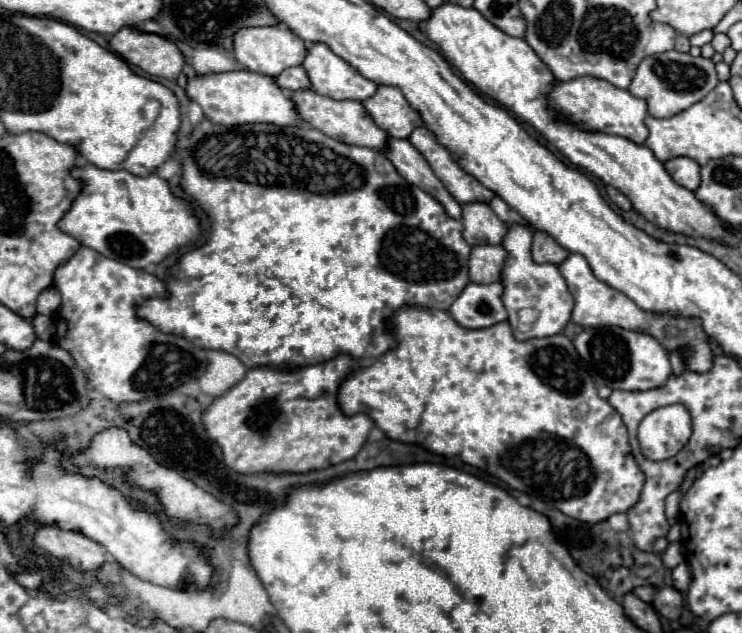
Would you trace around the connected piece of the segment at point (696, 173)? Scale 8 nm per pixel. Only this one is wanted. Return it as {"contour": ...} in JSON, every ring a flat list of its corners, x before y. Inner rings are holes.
{"contour":[[672,158,668,162,664,162,668,174,674,178,674,182,678,182,680,186,688,188,688,190,696,190,698,182,700,182,700,166,692,160,692,158]]}

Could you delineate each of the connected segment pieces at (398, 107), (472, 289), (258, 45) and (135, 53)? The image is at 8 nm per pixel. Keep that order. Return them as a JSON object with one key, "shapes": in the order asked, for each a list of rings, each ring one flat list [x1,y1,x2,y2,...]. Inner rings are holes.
{"shapes":[[[378,86,378,92,364,100,364,108,370,112,374,122,392,138,408,138,412,130,424,124,420,114,394,86]],[[500,282,496,284,468,284,450,306,452,318,464,328,488,328,508,318,502,304]],[[286,26,242,28,234,36,234,52,236,52,236,60,244,68,248,68,252,72,268,74,268,76,278,76,282,70,286,70,290,66,300,66,304,62,304,58,306,58,306,42,302,38,298,38]],[[122,28,110,38,110,46,130,64,160,78,178,78,184,70,186,58,170,38,158,34,138,32,136,28]]]}

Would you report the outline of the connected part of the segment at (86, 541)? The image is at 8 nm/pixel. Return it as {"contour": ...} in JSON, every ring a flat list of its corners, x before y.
{"contour":[[40,526,34,534,34,542,78,572,98,570,106,562,106,550,100,544,78,532,60,530,58,526]]}

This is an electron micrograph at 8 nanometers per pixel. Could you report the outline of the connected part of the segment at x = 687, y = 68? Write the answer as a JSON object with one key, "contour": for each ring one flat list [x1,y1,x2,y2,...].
{"contour":[[668,50,656,56,648,56,640,62,636,76,628,88,628,92,636,98,646,100,648,112,654,118,670,118,692,104,700,102,714,86,718,84,718,76,714,70,714,62,710,58,694,58,690,54,680,54,676,50]]}

